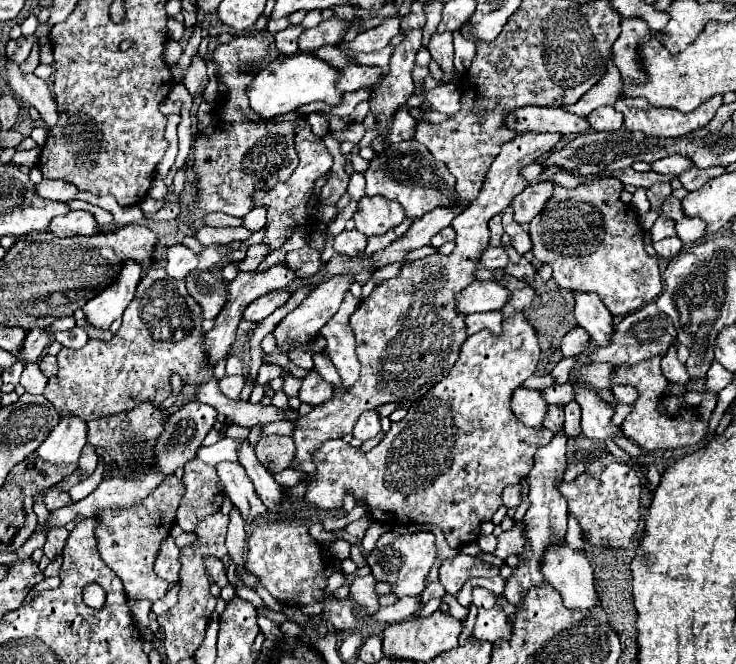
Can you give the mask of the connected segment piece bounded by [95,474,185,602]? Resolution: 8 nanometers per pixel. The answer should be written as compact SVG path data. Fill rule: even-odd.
M169 474L169 478L165 478L165 482L161 482L161 486L157 488L159 490L153 490L153 494L145 498L145 502L129 506L129 510L97 510L95 514L97 520L95 536L99 554L105 566L109 566L121 578L127 598L133 600L157 602L159 598L165 596L169 588L169 584L153 572L153 564L159 554L163 538L169 536L175 524L175 512L185 494L185 486L183 480L175 478L175 474Z

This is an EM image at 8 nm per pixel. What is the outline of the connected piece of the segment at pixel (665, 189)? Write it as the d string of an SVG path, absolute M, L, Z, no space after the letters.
M657 182L651 188L647 188L647 198L651 202L651 208L659 214L661 212L661 202L665 202L665 198L673 192L671 182Z

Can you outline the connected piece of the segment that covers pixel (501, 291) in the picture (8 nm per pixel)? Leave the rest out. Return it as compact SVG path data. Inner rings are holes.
M493 280L473 282L465 290L457 292L455 300L457 300L457 312L461 312L463 316L475 312L491 312L503 308L503 304L509 300L509 290Z

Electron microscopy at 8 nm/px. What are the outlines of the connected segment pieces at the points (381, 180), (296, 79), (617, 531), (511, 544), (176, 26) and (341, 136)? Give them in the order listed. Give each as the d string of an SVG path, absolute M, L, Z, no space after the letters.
M417 140L391 144L383 154L371 160L365 178L367 196L383 196L387 200L399 202L409 220L417 220L437 206L453 206L453 202L457 202L455 178L449 174L447 166L437 162L431 152Z
M305 52L297 56L289 56L285 60L275 60L275 62L269 62L263 70L259 70L253 82L249 84L247 88L249 106L263 120L293 112L303 104L311 104L319 100L327 102L329 106L335 106L341 100L341 96L335 96L337 92L333 90L337 80L339 80L339 70L331 68L327 62L319 60L317 56L305 54Z
M613 462L599 474L599 478L581 474L575 482L561 482L559 490L569 502L569 512L579 520L583 528L583 540L613 550L621 550L631 544L637 534L641 494L639 476L631 466Z
M515 522L515 528L509 532L501 532L497 536L497 548L493 550L493 554L501 560L505 560L509 554L521 554L525 546L525 538L523 538L523 522Z
M167 15L167 29L170 41L179 42L182 40L185 32L183 23L178 23L171 16Z
M349 124L347 130L343 130L343 132L329 132L329 134L335 136L335 140L339 140L339 142L353 142L353 144L357 144L363 138L365 128L363 128L363 124Z

